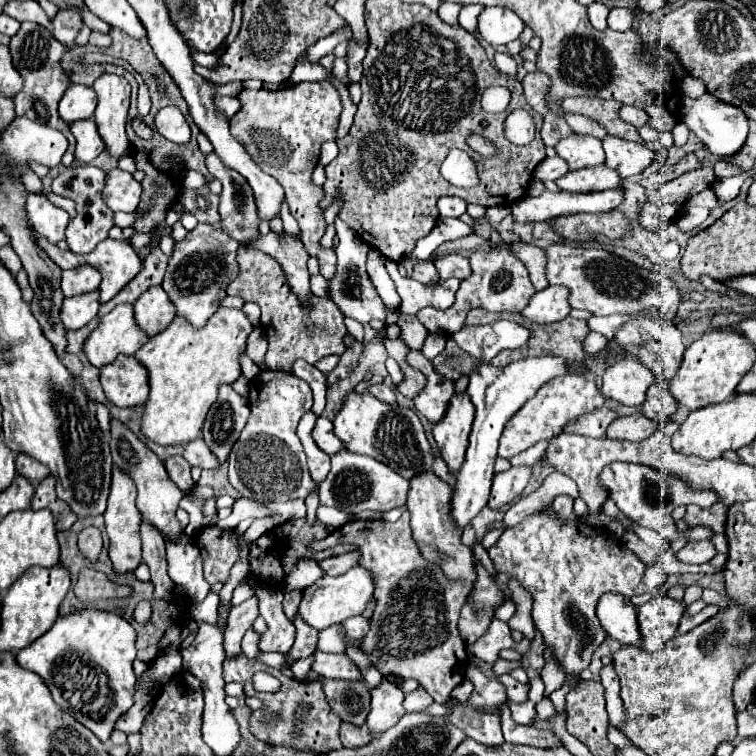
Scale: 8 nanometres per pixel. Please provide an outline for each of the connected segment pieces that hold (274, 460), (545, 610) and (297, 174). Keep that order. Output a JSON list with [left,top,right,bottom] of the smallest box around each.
[[229,370,317,502],[487,496,647,690],[231,82,341,280]]

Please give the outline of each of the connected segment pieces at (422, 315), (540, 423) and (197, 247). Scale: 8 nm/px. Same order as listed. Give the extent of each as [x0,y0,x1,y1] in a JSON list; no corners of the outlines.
[[417,248,535,334],[499,376,605,460],[163,224,239,328]]

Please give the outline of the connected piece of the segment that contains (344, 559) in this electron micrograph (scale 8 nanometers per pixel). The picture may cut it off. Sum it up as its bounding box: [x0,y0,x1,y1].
[319,552,357,576]

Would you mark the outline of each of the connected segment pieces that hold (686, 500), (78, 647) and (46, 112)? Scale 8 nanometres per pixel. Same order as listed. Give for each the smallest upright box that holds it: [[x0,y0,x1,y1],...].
[[599,462,717,532],[15,610,135,744],[9,22,69,122]]

